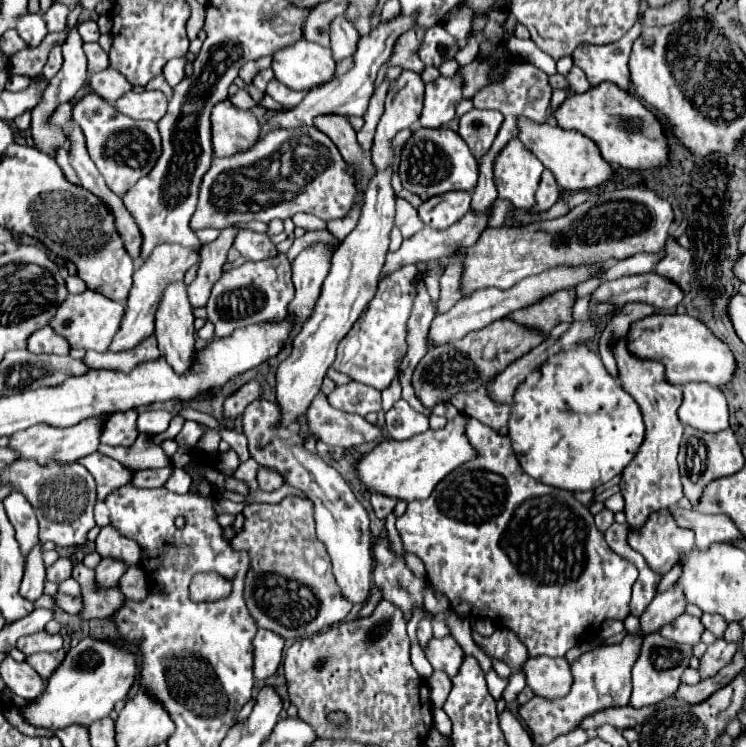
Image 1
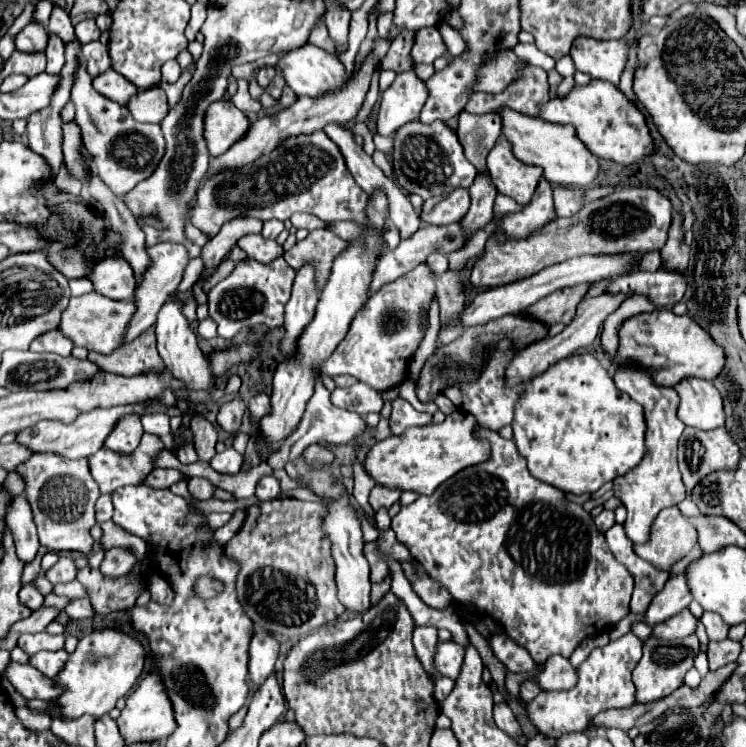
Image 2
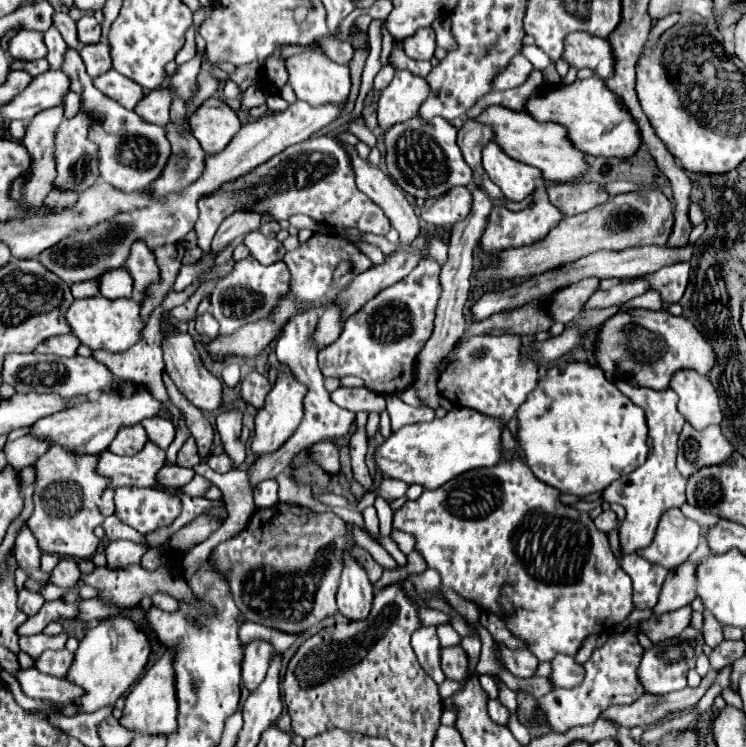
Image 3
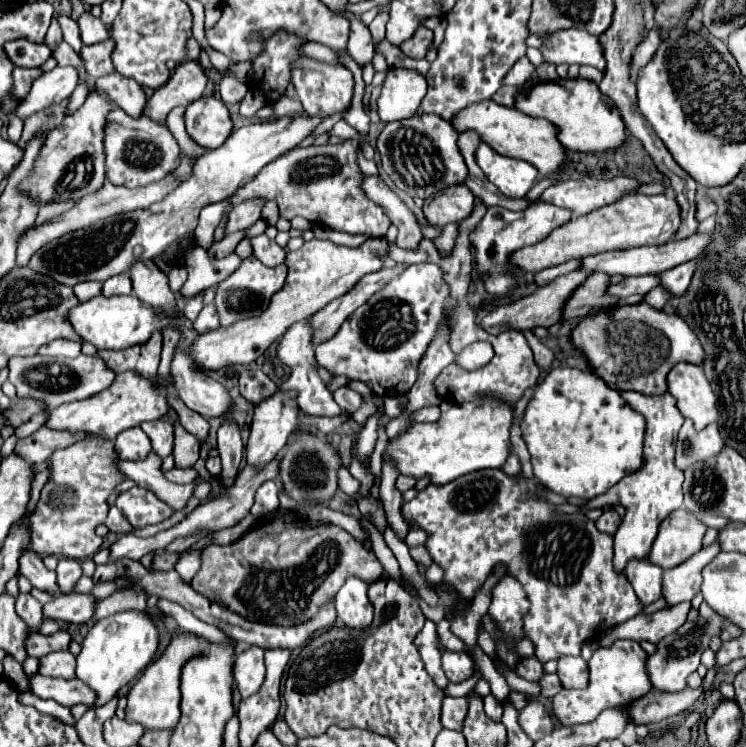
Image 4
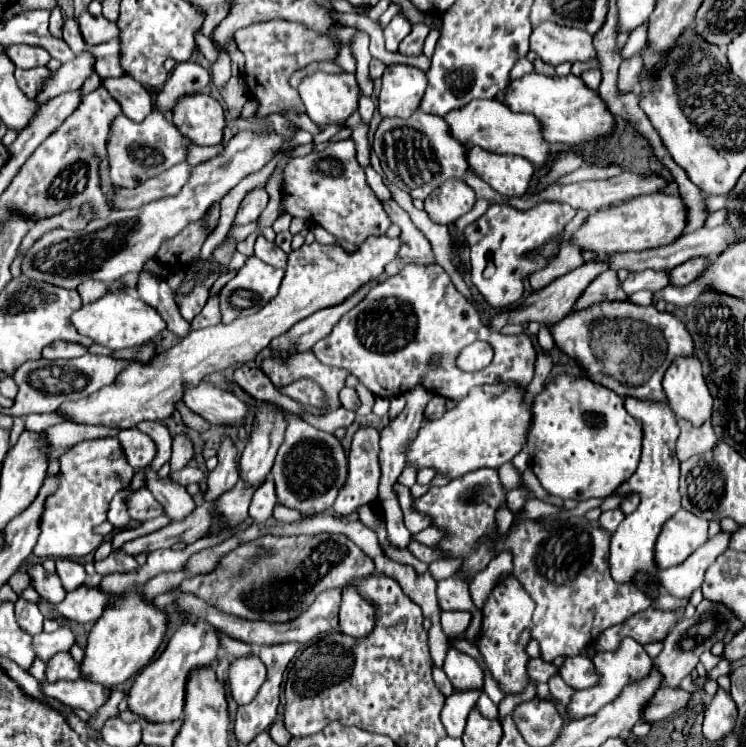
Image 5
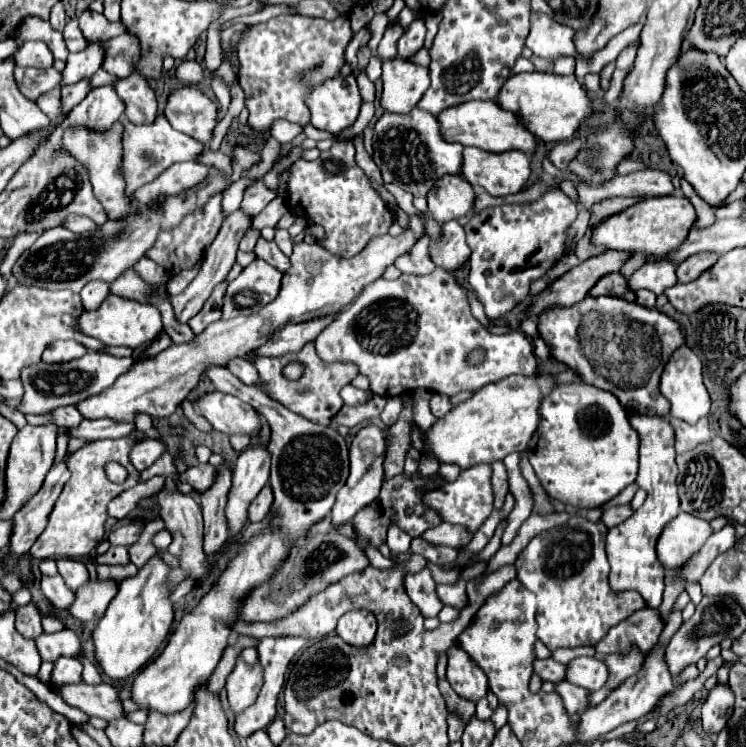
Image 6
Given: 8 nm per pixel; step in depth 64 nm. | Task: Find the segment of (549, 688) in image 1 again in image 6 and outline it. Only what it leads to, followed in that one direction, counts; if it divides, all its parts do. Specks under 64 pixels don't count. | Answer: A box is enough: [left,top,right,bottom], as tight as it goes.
[566,658,608,690]

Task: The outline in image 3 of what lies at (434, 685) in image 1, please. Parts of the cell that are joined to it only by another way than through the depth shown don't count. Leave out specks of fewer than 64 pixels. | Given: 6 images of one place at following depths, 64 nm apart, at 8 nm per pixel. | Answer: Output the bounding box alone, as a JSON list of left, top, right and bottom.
[440,680,463,700]

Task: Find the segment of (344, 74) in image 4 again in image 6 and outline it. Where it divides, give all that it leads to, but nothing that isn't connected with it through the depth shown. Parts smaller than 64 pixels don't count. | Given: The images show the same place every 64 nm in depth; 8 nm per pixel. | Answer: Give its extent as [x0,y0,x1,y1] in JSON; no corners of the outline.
[306,74,362,134]

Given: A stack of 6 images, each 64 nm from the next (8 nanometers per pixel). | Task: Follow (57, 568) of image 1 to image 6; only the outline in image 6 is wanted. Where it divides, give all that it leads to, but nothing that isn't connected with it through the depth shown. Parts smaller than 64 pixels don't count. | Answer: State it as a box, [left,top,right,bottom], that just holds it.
[56,560,88,590]

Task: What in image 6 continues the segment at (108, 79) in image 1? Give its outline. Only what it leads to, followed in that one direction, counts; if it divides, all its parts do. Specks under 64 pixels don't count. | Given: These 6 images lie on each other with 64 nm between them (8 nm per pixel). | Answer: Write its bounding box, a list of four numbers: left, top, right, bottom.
[112,74,158,124]

